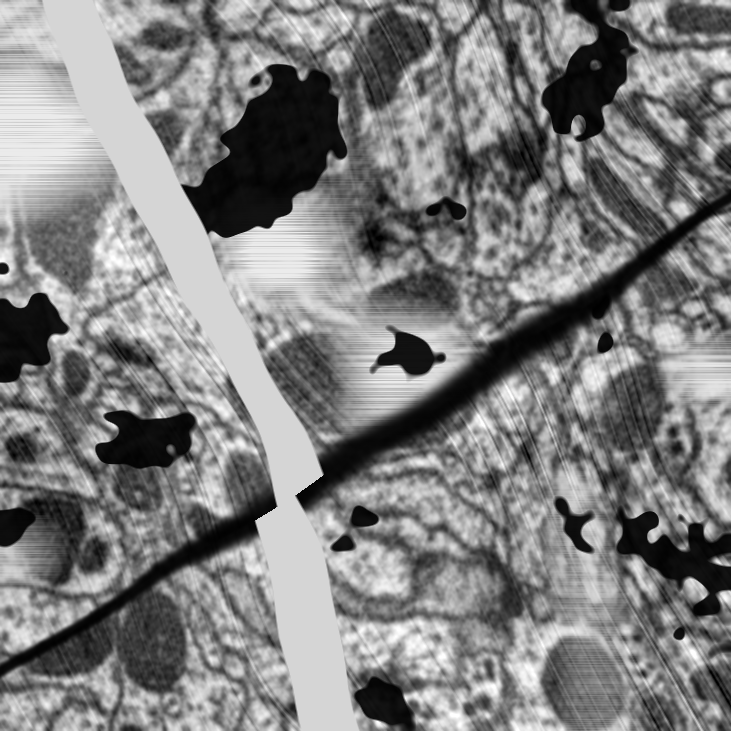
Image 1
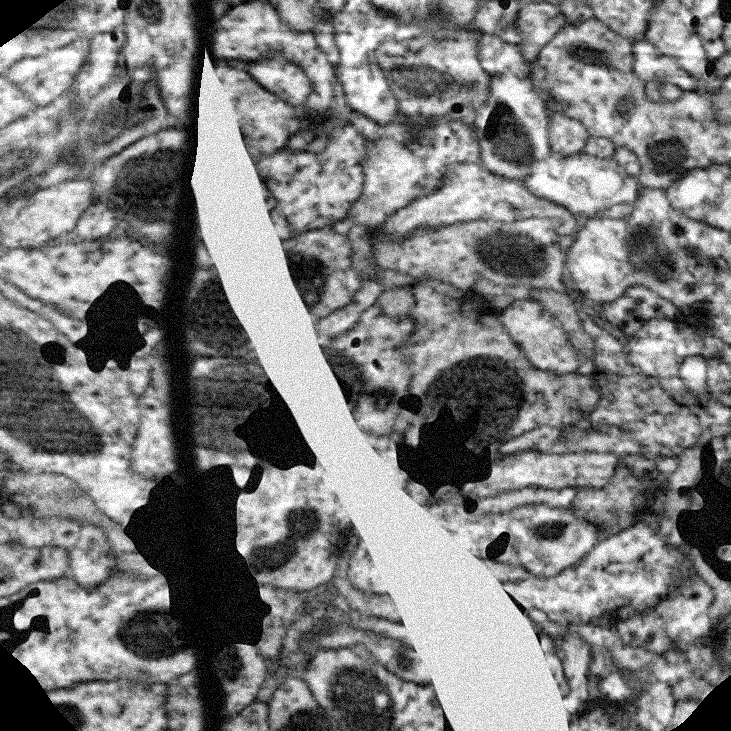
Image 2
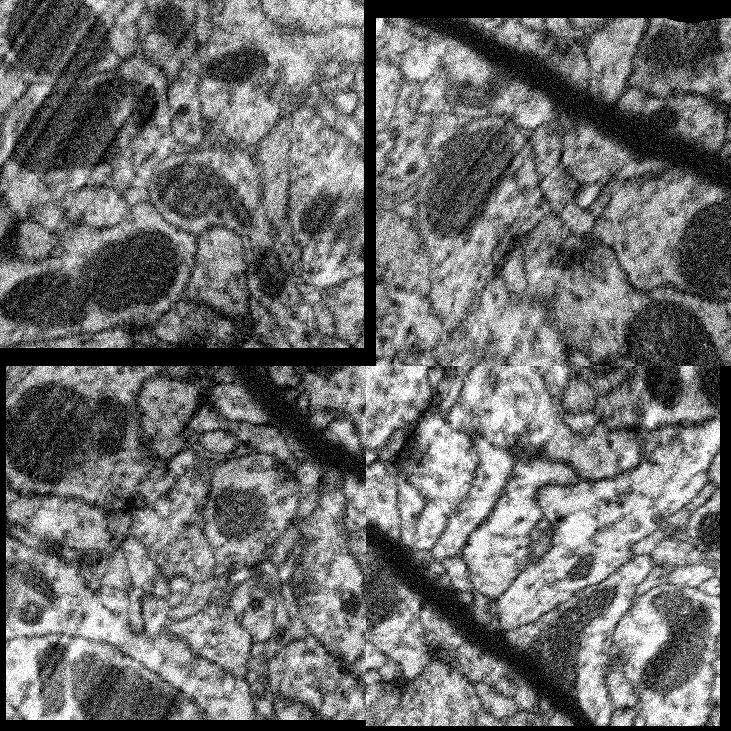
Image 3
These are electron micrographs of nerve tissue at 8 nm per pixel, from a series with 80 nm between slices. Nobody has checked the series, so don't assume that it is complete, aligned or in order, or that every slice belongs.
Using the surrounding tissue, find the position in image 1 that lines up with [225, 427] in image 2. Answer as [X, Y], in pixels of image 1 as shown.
[309, 394]

